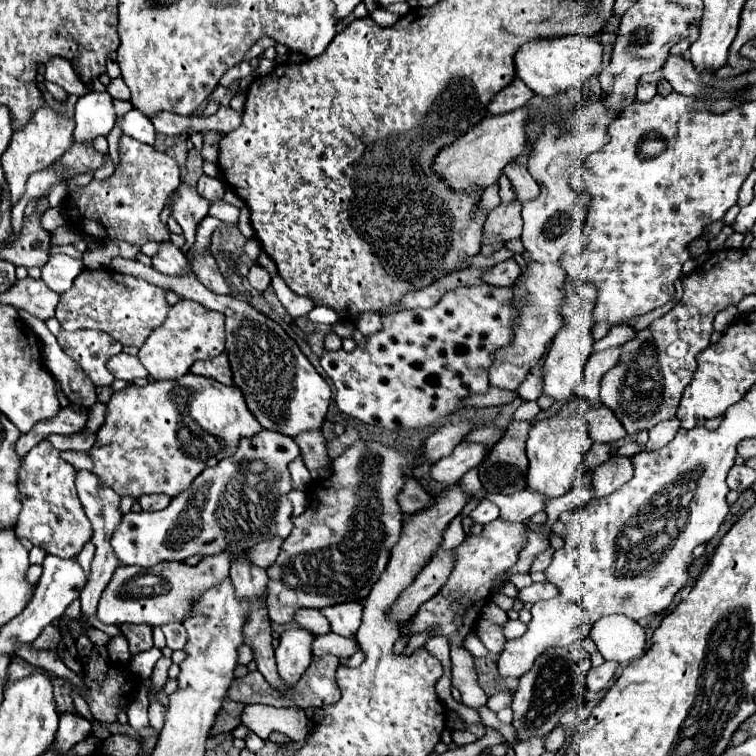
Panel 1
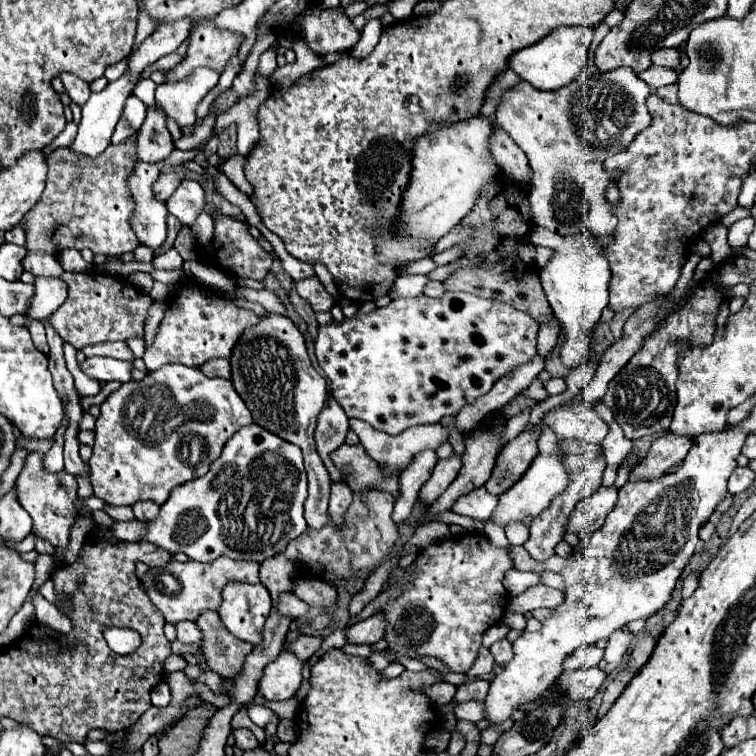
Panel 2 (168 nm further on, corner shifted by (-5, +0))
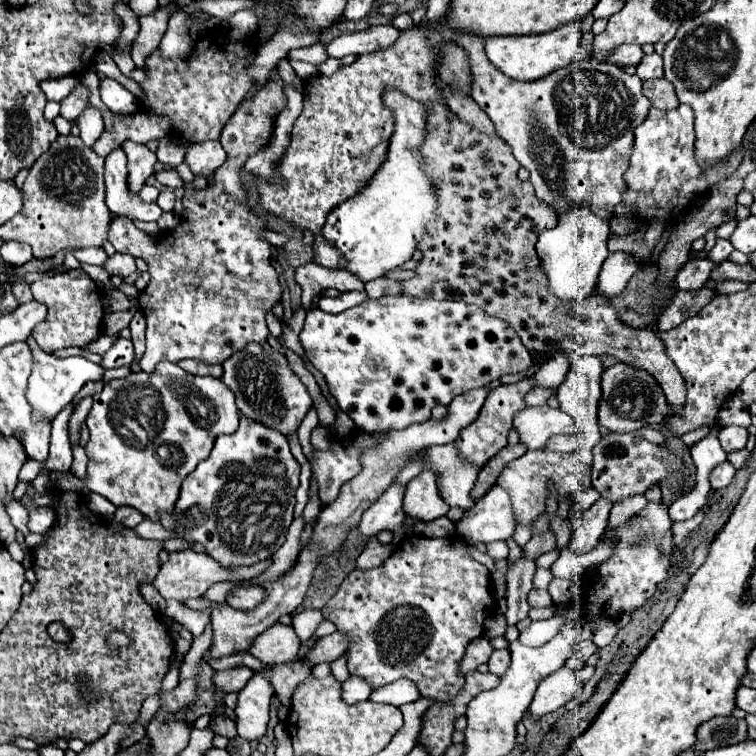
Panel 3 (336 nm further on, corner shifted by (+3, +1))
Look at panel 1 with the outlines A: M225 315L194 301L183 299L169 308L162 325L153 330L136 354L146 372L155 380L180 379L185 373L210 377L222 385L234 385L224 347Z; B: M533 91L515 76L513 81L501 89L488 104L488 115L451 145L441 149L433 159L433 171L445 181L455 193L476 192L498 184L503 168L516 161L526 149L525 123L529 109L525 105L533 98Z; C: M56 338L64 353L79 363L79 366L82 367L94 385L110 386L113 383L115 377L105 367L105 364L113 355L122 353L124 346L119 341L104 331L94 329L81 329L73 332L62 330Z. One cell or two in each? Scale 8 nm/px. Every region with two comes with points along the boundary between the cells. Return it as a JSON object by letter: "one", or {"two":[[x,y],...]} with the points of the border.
{"A":{"two":[[223,352],[212,358],[199,359],[189,369],[190,371]]},"B":{"two":[[524,106],[509,112],[488,115]]},"C":"one"}

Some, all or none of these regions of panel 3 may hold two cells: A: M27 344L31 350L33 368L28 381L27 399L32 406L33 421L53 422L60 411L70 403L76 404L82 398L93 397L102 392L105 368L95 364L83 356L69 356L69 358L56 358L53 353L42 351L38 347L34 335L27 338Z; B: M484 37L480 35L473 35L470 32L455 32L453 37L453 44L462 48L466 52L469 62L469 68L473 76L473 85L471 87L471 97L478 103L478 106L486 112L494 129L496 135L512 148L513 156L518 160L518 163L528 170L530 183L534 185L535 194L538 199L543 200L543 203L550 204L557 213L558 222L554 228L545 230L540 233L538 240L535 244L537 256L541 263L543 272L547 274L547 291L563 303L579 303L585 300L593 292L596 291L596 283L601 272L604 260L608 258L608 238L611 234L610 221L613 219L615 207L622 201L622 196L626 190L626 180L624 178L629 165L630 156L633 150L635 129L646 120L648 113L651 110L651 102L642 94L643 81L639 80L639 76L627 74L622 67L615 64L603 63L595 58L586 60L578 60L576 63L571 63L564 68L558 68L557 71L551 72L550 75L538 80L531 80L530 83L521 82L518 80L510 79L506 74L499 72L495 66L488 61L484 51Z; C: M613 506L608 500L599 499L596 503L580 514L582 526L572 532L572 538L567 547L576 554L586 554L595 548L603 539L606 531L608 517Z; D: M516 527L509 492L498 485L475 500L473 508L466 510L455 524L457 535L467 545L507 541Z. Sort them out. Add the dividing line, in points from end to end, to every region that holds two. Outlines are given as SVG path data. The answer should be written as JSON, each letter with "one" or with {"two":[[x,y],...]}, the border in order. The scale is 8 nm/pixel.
{"A":{"two":[[101,379],[90,379],[73,396],[72,402]]},"B":{"two":[[557,215],[562,211],[570,209],[576,203],[588,202],[594,211],[608,220]]},"C":"one","D":"one"}

